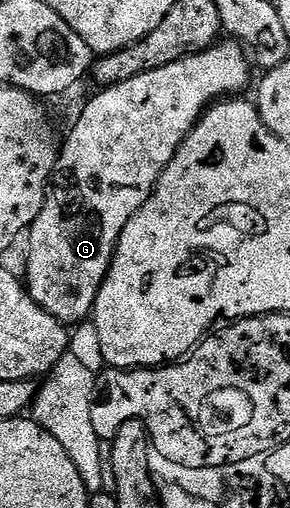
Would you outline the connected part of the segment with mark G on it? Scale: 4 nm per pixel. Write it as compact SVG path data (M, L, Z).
M232 38L222 39L220 42L212 44L209 48L204 48L201 52L190 52L188 56L179 58L179 62L171 62L167 66L159 66L159 70L147 70L147 74L139 74L122 84L116 84L110 88L101 88L98 96L93 96L89 100L89 105L77 116L77 121L73 124L73 129L69 132L69 137L64 137L63 143L59 148L57 167L51 177L52 187L45 193L43 210L35 218L35 222L27 230L27 240L29 236L29 253L25 256L25 276L23 283L29 293L29 297L35 301L47 314L51 314L55 319L60 320L66 326L76 326L82 321L90 319L93 307L97 301L97 295L101 289L101 283L105 281L105 275L109 272L109 267L113 261L113 251L117 248L119 238L131 222L131 218L147 202L149 195L155 190L163 170L175 158L179 146L187 138L187 134L197 125L206 108L222 98L232 97L234 94L241 94L249 84L249 68L251 60L247 55L246 49Z

